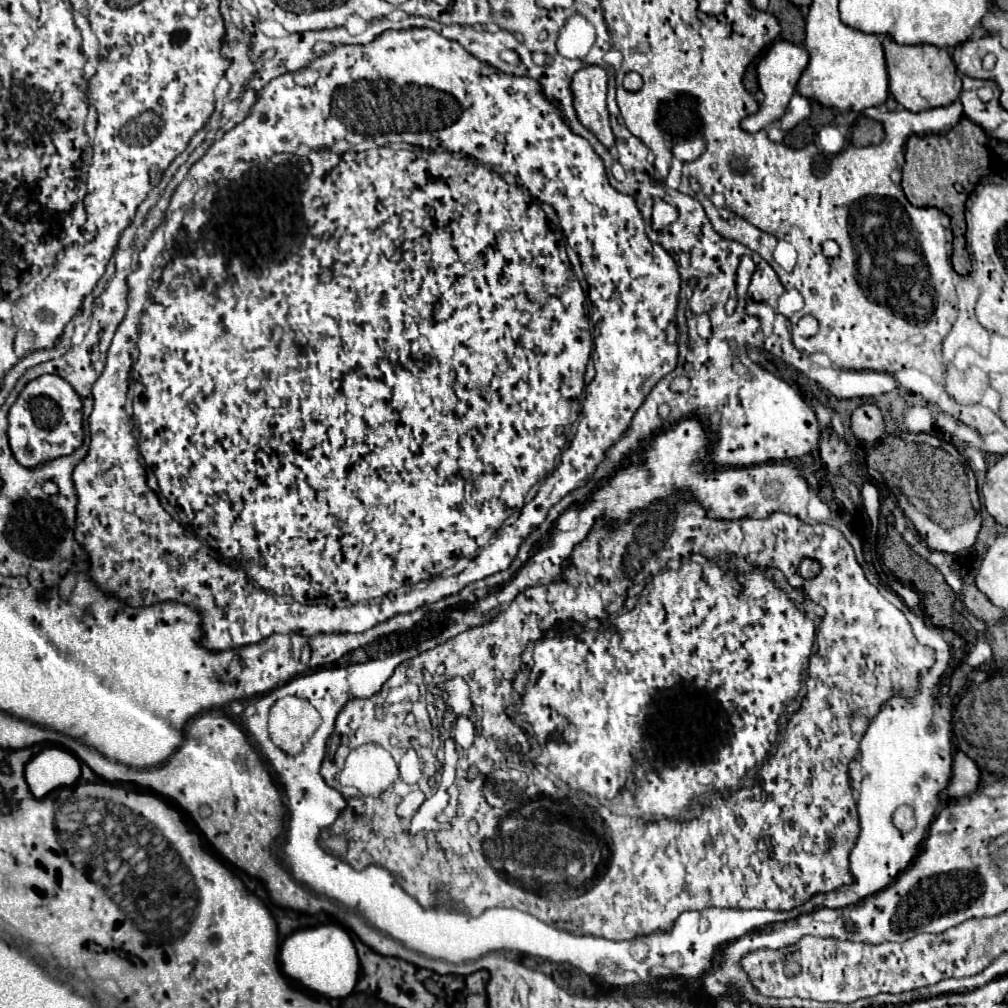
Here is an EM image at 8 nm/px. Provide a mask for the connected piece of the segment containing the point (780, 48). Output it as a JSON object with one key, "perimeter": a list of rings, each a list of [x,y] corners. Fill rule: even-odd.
{"perimeter":[[[776,40],[768,50],[766,54],[760,58],[758,66],[756,66],[756,74],[758,74],[758,84],[760,84],[760,90],[764,92],[764,102],[760,106],[760,110],[748,118],[744,118],[742,122],[742,128],[746,132],[758,132],[770,124],[774,124],[776,120],[780,120],[786,112],[786,106],[792,98],[792,94],[796,92],[796,82],[802,74],[802,70],[806,68],[808,64],[808,52],[804,46],[796,46],[792,42],[786,42],[786,40]]]}

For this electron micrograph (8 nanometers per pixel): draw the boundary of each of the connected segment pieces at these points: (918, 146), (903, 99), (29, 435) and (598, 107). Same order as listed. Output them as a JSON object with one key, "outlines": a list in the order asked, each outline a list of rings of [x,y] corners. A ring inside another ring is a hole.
{"outlines":[[[[962,118],[948,134],[910,136],[902,168],[902,188],[910,204],[936,208],[964,208],[976,182],[986,176],[990,162],[988,136],[970,118]]],[[[884,38],[882,46],[890,76],[890,94],[900,106],[910,112],[922,112],[938,106],[948,106],[958,98],[962,90],[962,80],[946,48],[938,48],[932,44],[900,46],[892,38]]],[[[44,374],[30,380],[8,412],[7,434],[16,460],[26,468],[72,454],[84,438],[80,396],[64,378],[56,374]]],[[[600,66],[580,68],[572,80],[572,94],[578,120],[610,150],[614,134],[606,108],[606,70]]]]}

